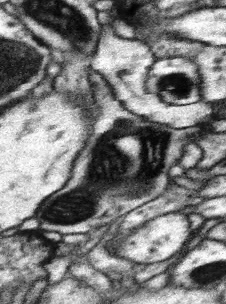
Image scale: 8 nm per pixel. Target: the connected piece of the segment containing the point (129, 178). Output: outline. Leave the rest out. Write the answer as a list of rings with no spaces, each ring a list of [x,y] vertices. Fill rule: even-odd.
[[[109,83],[101,86],[101,90],[97,92],[97,102],[100,106],[100,115],[94,124],[94,132],[88,137],[86,148],[75,161],[74,174],[65,188],[50,196],[36,214],[36,218],[40,222],[40,230],[58,232],[61,235],[98,234],[111,222],[115,222],[119,216],[124,217],[128,212],[154,201],[170,188],[172,184],[171,167],[179,164],[183,158],[185,146],[189,142],[193,142],[193,138],[197,134],[205,132],[203,126],[175,130],[163,123],[151,122],[149,119],[139,117],[134,112],[127,110],[127,107],[116,98]]]

